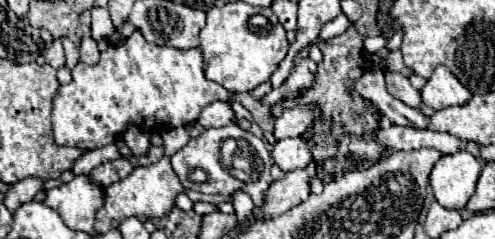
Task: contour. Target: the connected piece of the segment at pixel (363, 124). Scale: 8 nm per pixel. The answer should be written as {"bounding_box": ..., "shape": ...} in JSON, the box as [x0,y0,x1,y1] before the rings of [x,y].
{"bounding_box":[273,24,385,176],"shape":[[[351,24],[347,32],[341,36],[335,36],[331,40],[325,40],[321,46],[323,60],[319,62],[319,70],[315,76],[315,86],[307,90],[303,96],[293,98],[293,100],[281,100],[277,106],[273,106],[273,116],[281,116],[285,108],[297,106],[297,104],[309,104],[309,102],[319,102],[321,104],[321,120],[309,130],[311,140],[313,140],[313,160],[327,160],[323,168],[319,168],[319,174],[323,176],[325,172],[345,172],[353,168],[353,160],[345,160],[347,154],[353,154],[355,158],[379,158],[385,148],[373,140],[369,134],[379,126],[379,110],[375,108],[373,102],[357,98],[349,92],[349,84],[357,80],[363,72],[369,70],[369,64],[363,56],[363,38],[357,34],[355,26]]]}

